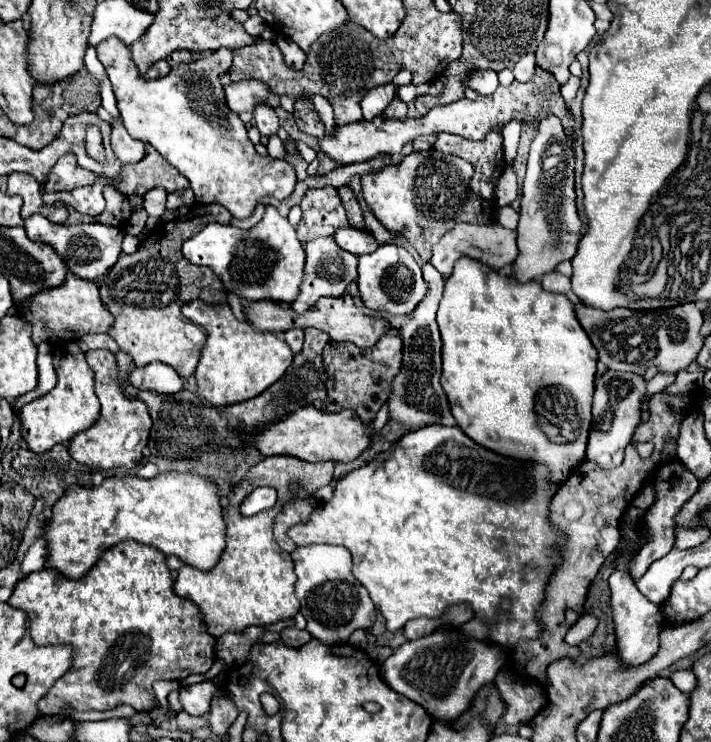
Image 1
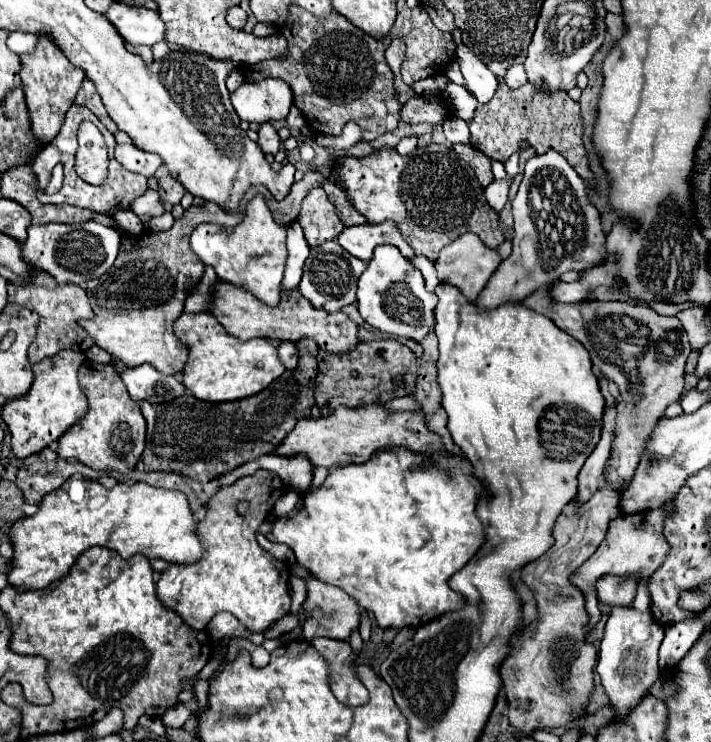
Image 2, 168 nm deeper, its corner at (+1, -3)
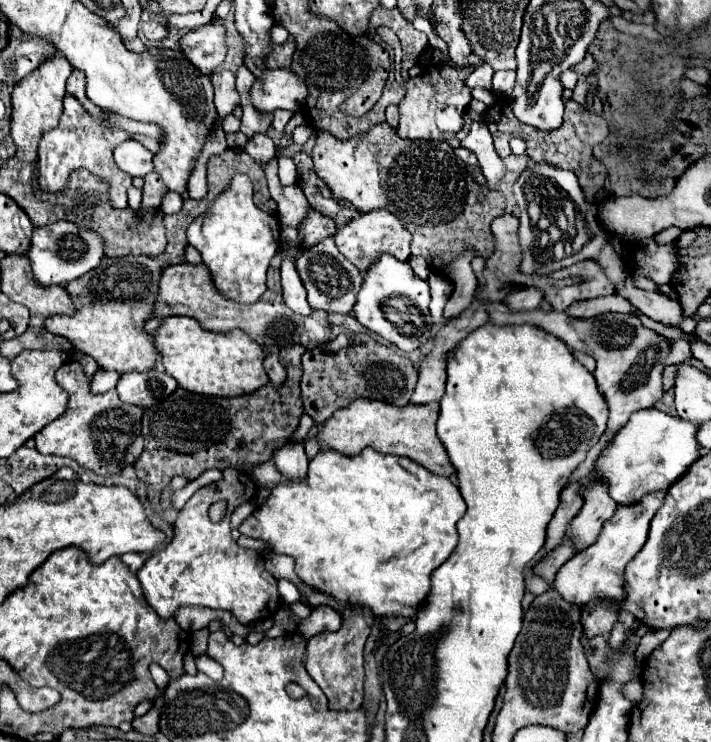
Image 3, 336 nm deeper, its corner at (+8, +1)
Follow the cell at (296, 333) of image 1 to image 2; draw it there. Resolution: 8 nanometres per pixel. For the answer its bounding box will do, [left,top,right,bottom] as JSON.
[279,342,297,370]

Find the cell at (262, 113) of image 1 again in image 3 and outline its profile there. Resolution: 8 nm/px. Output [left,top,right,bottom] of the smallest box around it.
[244,134,276,162]

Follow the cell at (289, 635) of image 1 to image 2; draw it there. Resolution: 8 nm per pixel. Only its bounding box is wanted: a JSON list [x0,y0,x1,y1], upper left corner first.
[311,638,369,708]

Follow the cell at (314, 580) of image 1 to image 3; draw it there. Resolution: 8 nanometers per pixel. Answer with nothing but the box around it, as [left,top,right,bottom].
[296,606,342,638]

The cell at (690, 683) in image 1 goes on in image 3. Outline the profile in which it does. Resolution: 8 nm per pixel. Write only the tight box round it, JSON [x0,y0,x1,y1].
[624,682,642,704]

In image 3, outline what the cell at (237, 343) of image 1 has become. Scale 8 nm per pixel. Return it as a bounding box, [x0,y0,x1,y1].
[156,316,268,396]

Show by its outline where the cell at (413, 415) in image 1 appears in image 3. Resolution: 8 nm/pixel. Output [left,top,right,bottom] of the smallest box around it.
[408,256,430,280]

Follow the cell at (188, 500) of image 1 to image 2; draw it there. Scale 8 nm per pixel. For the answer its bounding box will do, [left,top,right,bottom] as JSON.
[7,480,203,592]

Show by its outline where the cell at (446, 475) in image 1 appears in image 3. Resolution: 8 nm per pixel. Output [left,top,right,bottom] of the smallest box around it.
[240,448,466,618]

